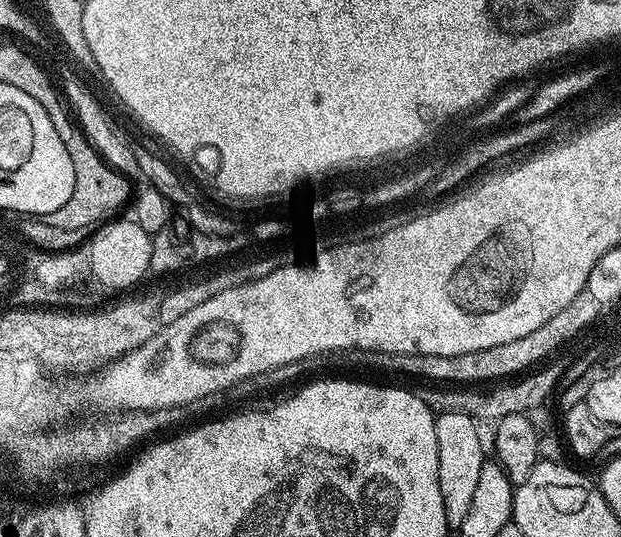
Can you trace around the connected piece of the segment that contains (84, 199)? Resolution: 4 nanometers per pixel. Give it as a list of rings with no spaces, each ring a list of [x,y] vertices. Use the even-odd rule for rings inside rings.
[[[78,150],[70,156],[71,164],[75,168],[75,192],[71,192],[71,200],[67,200],[63,208],[55,208],[53,218],[49,219],[51,231],[58,233],[59,230],[65,230],[62,234],[52,235],[54,236],[52,249],[57,252],[84,243],[90,237],[90,228],[96,228],[116,219],[120,215],[117,213],[124,206],[126,209],[131,198],[131,182],[119,171],[110,167],[97,152],[85,153],[84,150]]]

